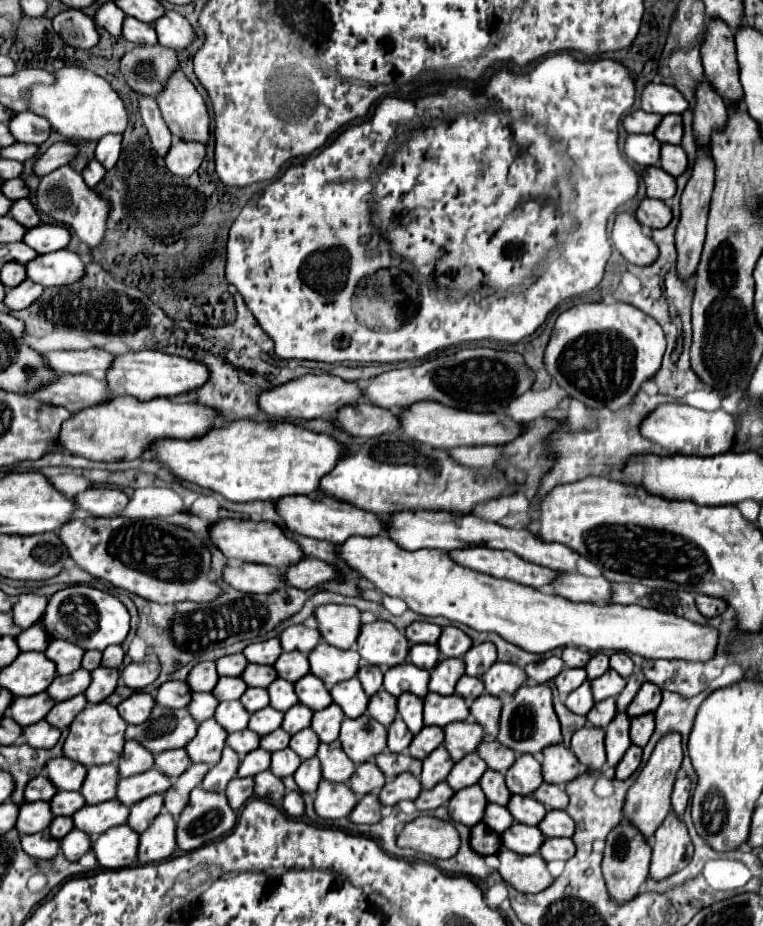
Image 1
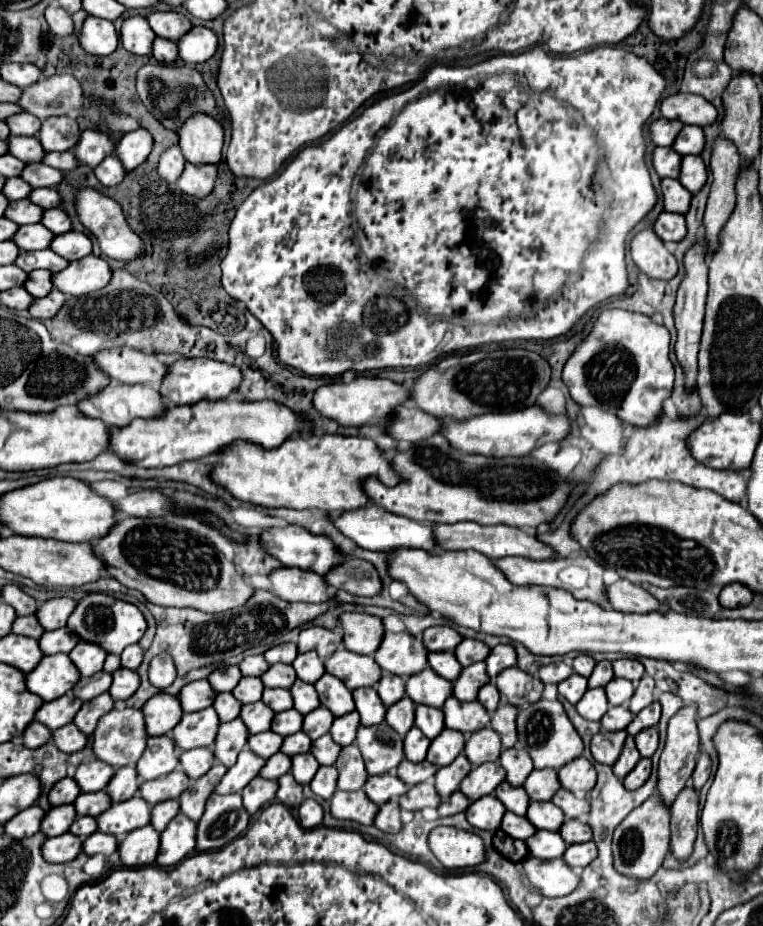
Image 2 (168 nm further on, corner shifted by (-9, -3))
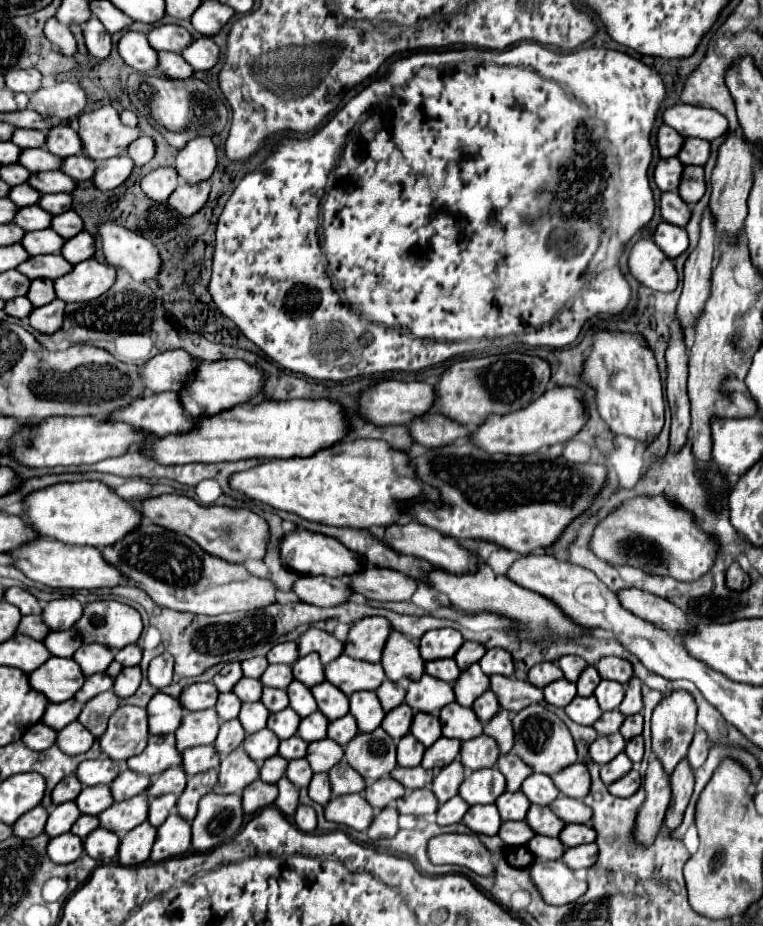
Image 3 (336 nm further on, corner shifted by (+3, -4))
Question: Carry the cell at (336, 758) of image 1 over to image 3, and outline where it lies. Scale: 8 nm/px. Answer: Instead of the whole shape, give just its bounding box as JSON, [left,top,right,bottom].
[328,759,366,795]

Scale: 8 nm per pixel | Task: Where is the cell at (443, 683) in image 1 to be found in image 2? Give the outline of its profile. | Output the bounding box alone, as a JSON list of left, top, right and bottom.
[454,662,490,702]

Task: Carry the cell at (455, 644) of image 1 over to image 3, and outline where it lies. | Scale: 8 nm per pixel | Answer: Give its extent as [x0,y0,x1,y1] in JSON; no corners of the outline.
[454,641,486,671]

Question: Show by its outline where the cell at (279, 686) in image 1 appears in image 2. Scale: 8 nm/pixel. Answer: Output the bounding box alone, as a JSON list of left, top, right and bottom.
[290,680,320,714]

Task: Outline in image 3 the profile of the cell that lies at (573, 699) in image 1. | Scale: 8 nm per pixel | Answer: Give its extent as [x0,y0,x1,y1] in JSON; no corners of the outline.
[564,695,602,725]

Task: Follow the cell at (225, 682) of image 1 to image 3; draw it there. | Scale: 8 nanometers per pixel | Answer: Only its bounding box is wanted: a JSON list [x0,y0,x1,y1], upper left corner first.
[232,677,262,701]

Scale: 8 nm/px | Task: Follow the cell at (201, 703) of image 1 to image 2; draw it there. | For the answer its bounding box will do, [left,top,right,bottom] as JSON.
[214,692,242,722]

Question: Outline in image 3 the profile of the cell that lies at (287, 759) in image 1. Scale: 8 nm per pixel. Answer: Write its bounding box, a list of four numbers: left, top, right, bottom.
[286,759,312,789]

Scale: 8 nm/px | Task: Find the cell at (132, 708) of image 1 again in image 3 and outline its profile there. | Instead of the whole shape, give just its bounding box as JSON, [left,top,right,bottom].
[148,693,184,735]

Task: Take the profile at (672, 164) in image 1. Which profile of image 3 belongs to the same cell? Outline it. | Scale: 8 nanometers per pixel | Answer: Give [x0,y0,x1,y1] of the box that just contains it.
[678,165,706,205]

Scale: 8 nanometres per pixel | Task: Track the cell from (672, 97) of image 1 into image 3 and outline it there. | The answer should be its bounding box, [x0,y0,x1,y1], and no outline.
[662,105,728,141]

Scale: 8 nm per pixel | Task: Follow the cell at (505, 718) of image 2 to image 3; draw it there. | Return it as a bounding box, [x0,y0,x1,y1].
[484,709,514,753]

